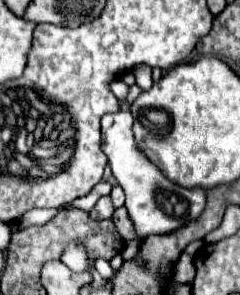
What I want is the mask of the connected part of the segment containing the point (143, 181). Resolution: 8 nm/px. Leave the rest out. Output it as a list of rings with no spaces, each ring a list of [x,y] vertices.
[[[130,111],[106,113],[102,117],[102,151],[108,157],[112,175],[126,193],[126,209],[136,225],[138,237],[146,239],[148,235],[172,233],[188,221],[198,219],[206,207],[206,191],[202,187],[186,189],[168,181],[166,175],[138,149],[132,133],[132,123],[134,117]]]

